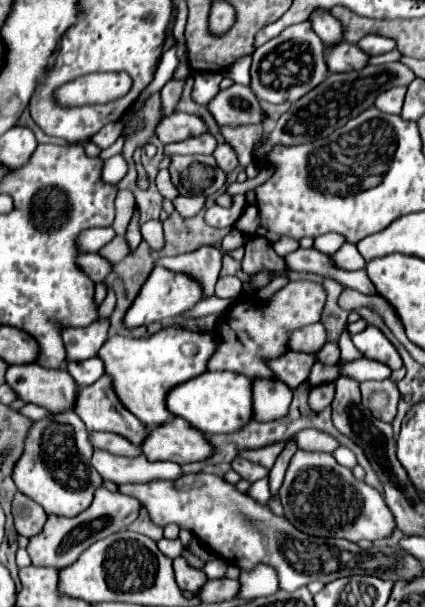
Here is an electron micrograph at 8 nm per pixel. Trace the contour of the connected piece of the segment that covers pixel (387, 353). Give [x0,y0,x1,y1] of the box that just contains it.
[352,325,402,369]

